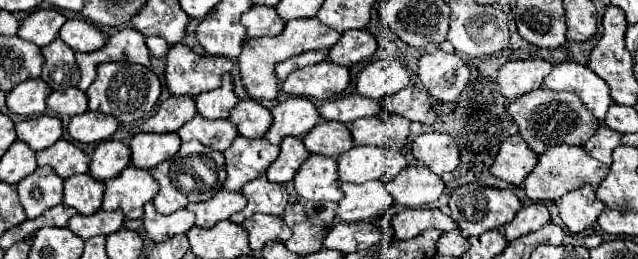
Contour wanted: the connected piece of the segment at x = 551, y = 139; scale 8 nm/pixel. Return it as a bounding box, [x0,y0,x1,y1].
[508,88,600,154]

